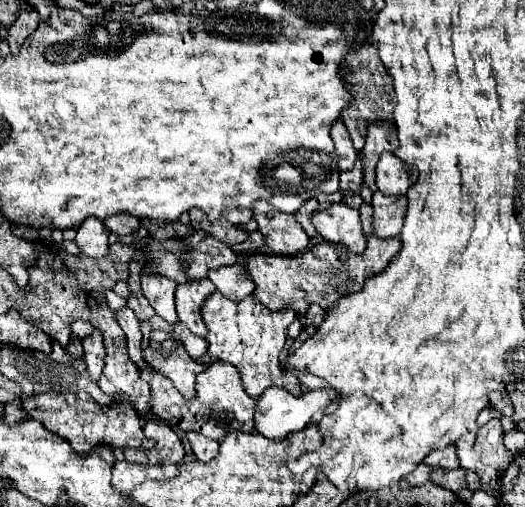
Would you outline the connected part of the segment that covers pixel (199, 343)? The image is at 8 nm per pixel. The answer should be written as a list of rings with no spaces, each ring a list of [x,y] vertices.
[[[176,323],[176,325],[174,325],[174,331],[180,335],[180,341],[182,341],[186,353],[188,353],[192,359],[198,359],[198,357],[202,357],[202,355],[206,353],[206,349],[208,349],[206,339],[194,335],[186,325]]]

